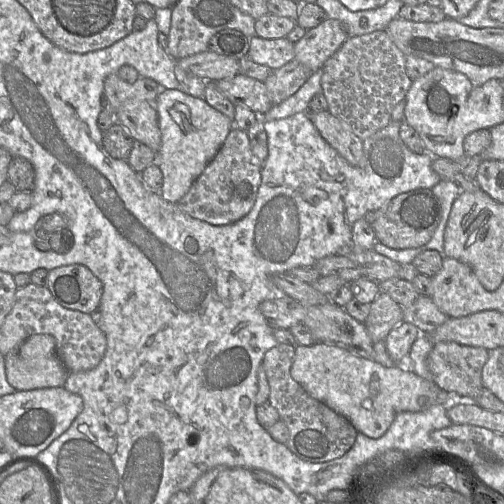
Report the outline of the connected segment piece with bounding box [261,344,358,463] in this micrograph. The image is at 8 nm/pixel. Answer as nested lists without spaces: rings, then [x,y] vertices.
[[[277,344],[263,357],[264,369],[270,387],[268,403],[279,413],[289,431],[287,447],[300,459],[311,463],[328,462],[345,455],[354,445],[358,431],[342,415],[324,403],[312,398],[290,373],[295,355],[295,346]]]

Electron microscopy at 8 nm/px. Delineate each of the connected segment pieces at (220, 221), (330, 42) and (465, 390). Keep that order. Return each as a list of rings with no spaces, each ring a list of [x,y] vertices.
[[[232,128],[218,153],[194,181],[189,191],[176,204],[191,217],[215,226],[235,223],[245,217],[253,208],[261,184],[261,166],[252,153],[246,131]]]
[[[326,19],[317,27],[307,30],[295,43],[294,60],[305,66],[312,75],[322,69],[347,38],[343,23],[336,19]]]
[[[455,342],[434,343],[427,358],[427,366],[434,383],[454,397],[454,401],[475,402],[483,389],[482,369],[488,360],[489,351],[481,347],[460,345]]]

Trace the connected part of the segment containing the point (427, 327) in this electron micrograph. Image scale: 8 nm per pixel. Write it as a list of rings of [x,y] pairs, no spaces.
[[[419,296],[412,305],[403,307],[403,321],[415,325],[425,334],[433,333],[447,319],[448,316],[428,296]]]

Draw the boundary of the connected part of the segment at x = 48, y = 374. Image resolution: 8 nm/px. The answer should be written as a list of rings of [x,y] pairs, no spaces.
[[[34,334],[5,356],[6,378],[16,391],[64,387],[69,370],[56,351],[55,338],[50,334]]]

